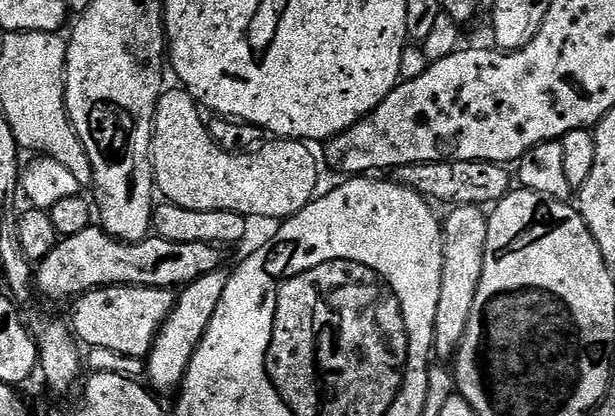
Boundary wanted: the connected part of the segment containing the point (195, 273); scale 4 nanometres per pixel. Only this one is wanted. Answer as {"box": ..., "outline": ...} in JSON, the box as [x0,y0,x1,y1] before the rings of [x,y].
{"box":[34,228,222,302],"outline":[[[89,228],[77,235],[61,237],[56,246],[46,256],[43,262],[39,263],[35,271],[34,281],[39,293],[45,294],[48,298],[60,302],[63,298],[75,300],[89,290],[99,290],[102,286],[149,286],[155,290],[172,290],[189,286],[194,280],[198,280],[208,273],[222,266],[220,260],[221,247],[210,244],[174,244],[174,240],[149,236],[141,242],[119,242],[117,238],[111,238],[103,228]]]}

